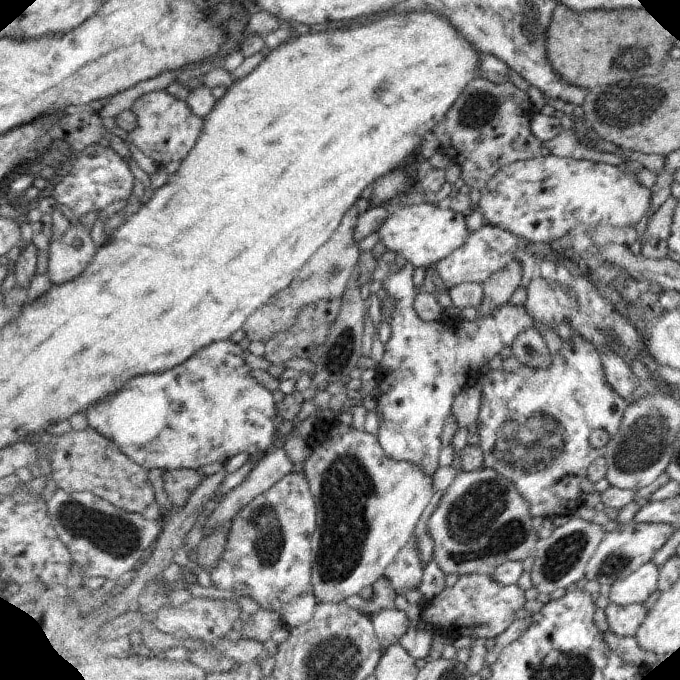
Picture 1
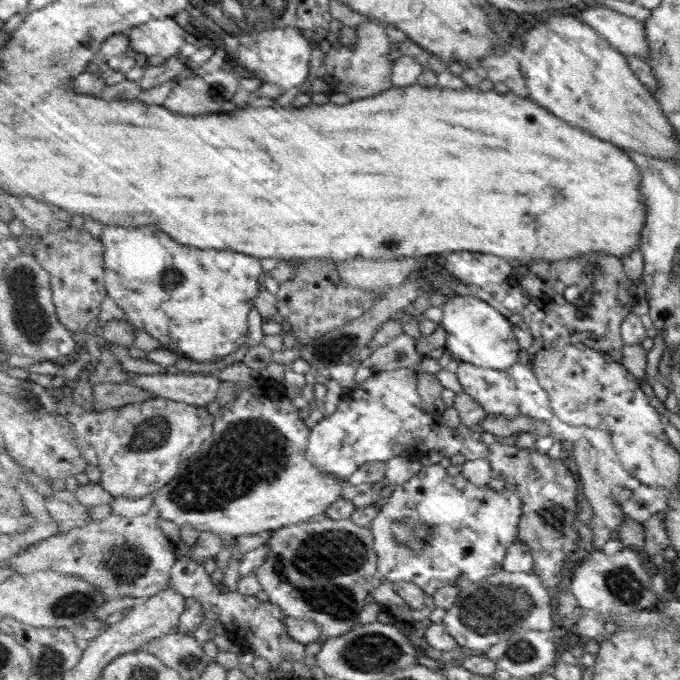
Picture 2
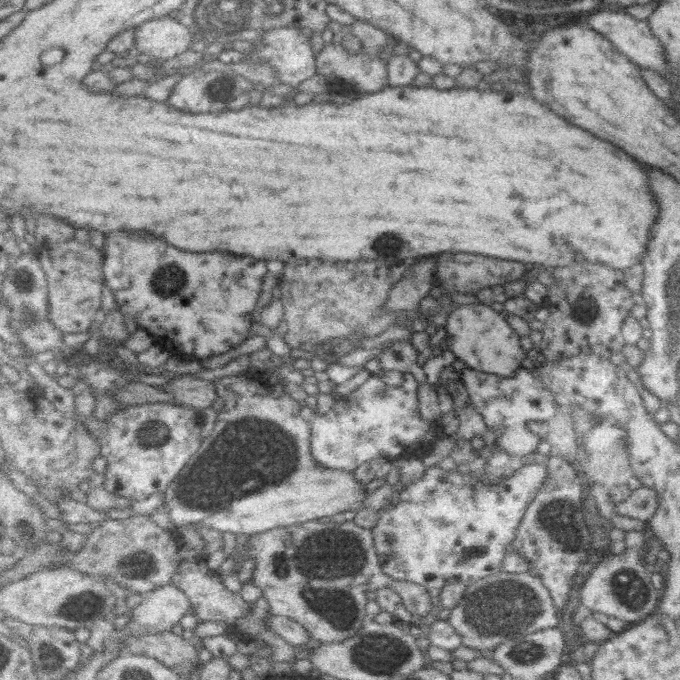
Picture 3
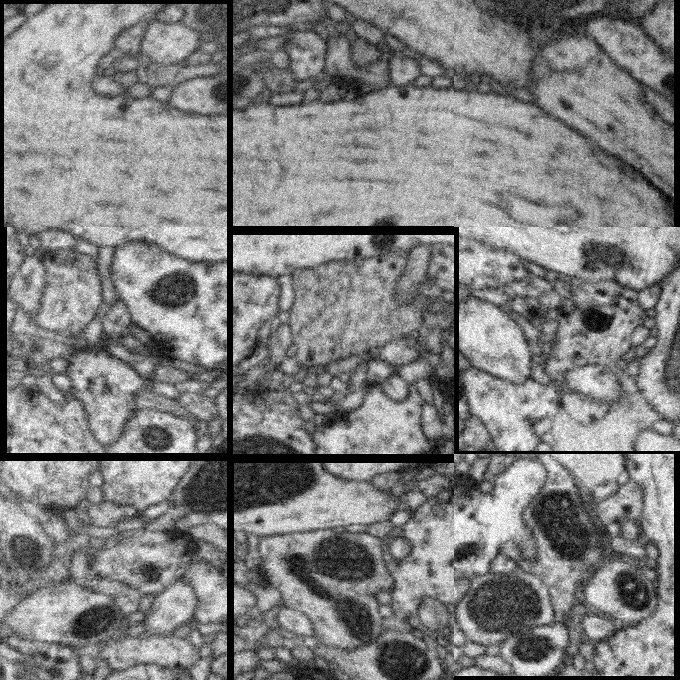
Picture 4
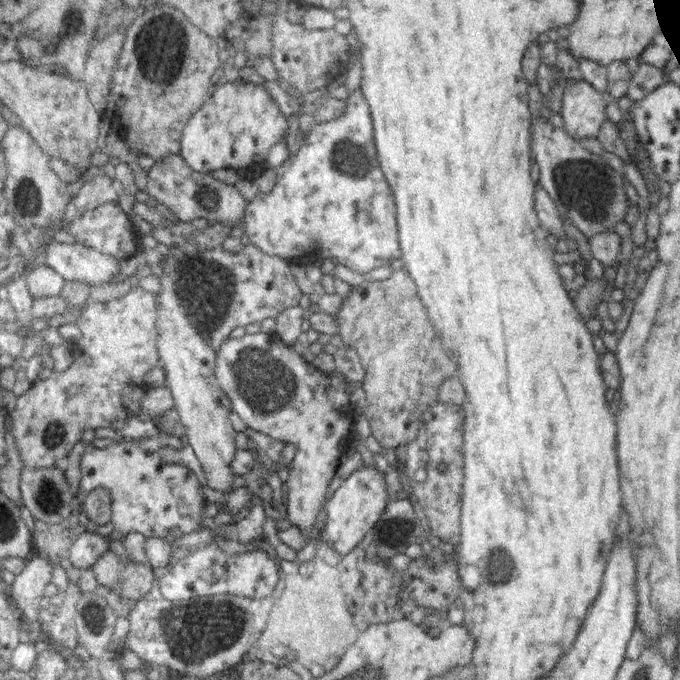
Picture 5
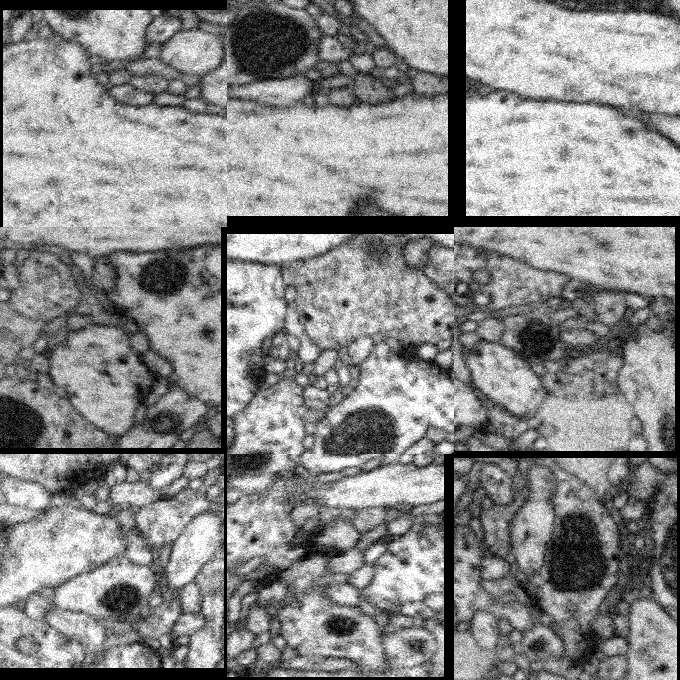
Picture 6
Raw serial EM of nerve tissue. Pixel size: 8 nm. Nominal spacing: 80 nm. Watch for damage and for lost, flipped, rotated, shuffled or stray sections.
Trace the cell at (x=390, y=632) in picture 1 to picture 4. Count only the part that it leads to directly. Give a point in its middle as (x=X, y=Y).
(x=220, y=600)

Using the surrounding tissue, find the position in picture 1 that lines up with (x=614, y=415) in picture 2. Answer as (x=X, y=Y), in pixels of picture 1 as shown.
(x=579, y=197)

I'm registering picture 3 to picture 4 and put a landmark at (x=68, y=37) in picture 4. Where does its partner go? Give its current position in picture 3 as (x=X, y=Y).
(x=68, y=33)

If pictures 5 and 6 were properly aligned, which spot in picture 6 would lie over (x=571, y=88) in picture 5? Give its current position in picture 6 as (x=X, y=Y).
(x=164, y=58)

